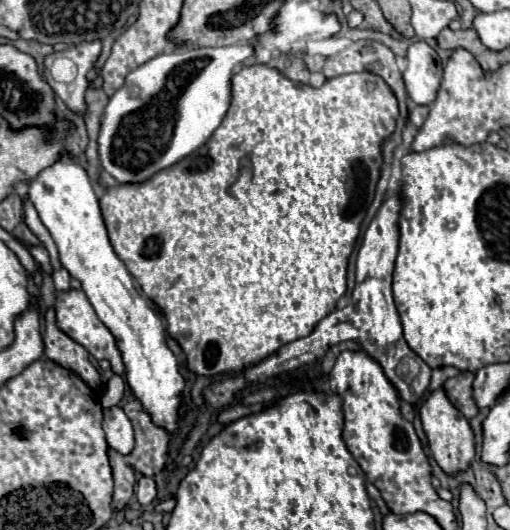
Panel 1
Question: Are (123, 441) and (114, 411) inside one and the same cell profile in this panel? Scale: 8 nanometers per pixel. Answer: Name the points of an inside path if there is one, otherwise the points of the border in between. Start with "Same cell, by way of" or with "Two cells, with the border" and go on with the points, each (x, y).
Same cell, by way of (125, 427)

